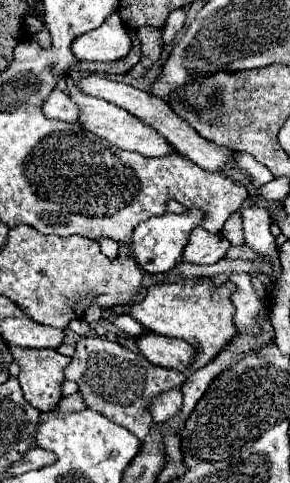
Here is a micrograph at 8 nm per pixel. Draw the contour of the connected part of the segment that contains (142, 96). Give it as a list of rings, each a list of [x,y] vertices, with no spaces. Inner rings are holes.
[[[87,75],[87,77],[79,79],[79,89],[81,89],[81,93],[85,93],[85,95],[95,95],[95,97],[99,97],[99,99],[105,99],[105,101],[109,101],[109,103],[113,103],[113,105],[125,109],[125,111],[129,111],[129,113],[135,115],[135,117],[141,117],[141,121],[145,121],[145,125],[151,125],[167,143],[171,143],[171,147],[173,147],[175,151],[183,153],[183,155],[189,157],[195,165],[207,169],[207,171],[223,171],[223,169],[225,169],[225,163],[231,161],[231,153],[233,153],[231,149],[225,149],[225,147],[221,147],[221,145],[215,145],[213,141],[203,139],[203,137],[201,137],[199,133],[195,133],[195,129],[191,129],[191,125],[189,125],[185,119],[181,119],[181,117],[173,111],[173,107],[171,107],[167,101],[163,101],[163,99],[157,99],[157,97],[153,97],[153,95],[141,91],[141,89],[135,89],[135,87],[131,87],[131,85],[125,85],[125,83],[111,81],[111,79],[101,77],[101,75]]]

